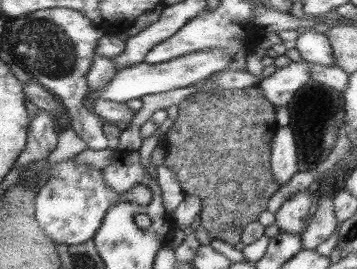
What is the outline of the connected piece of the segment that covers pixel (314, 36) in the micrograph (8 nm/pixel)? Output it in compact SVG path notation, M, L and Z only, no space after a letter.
M312 29L305 30L297 36L295 43L295 49L297 49L303 61L321 66L331 66L335 63L329 38L325 33L318 33Z

